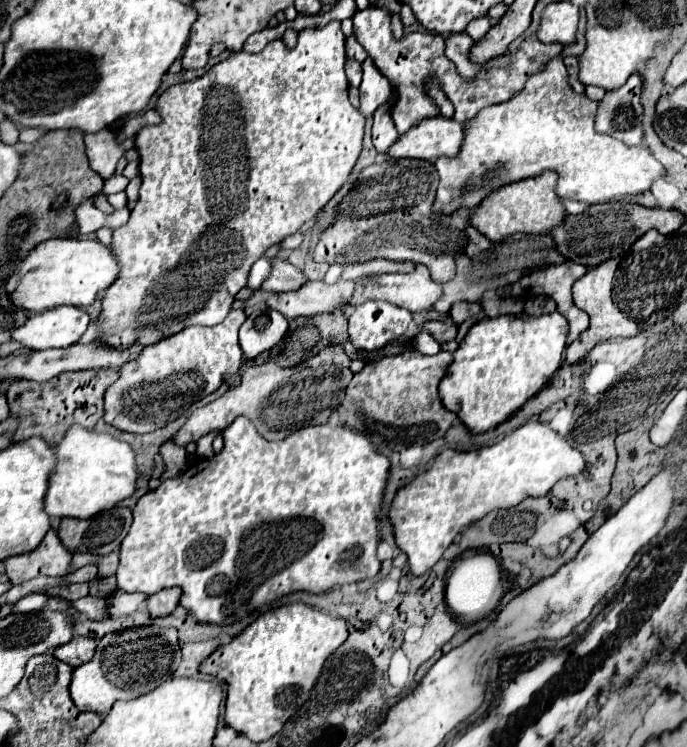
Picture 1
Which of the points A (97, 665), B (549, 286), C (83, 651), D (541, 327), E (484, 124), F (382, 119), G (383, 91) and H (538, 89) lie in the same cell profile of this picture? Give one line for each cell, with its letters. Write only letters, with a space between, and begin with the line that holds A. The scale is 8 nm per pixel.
A
B
C
D
E H
F
G

